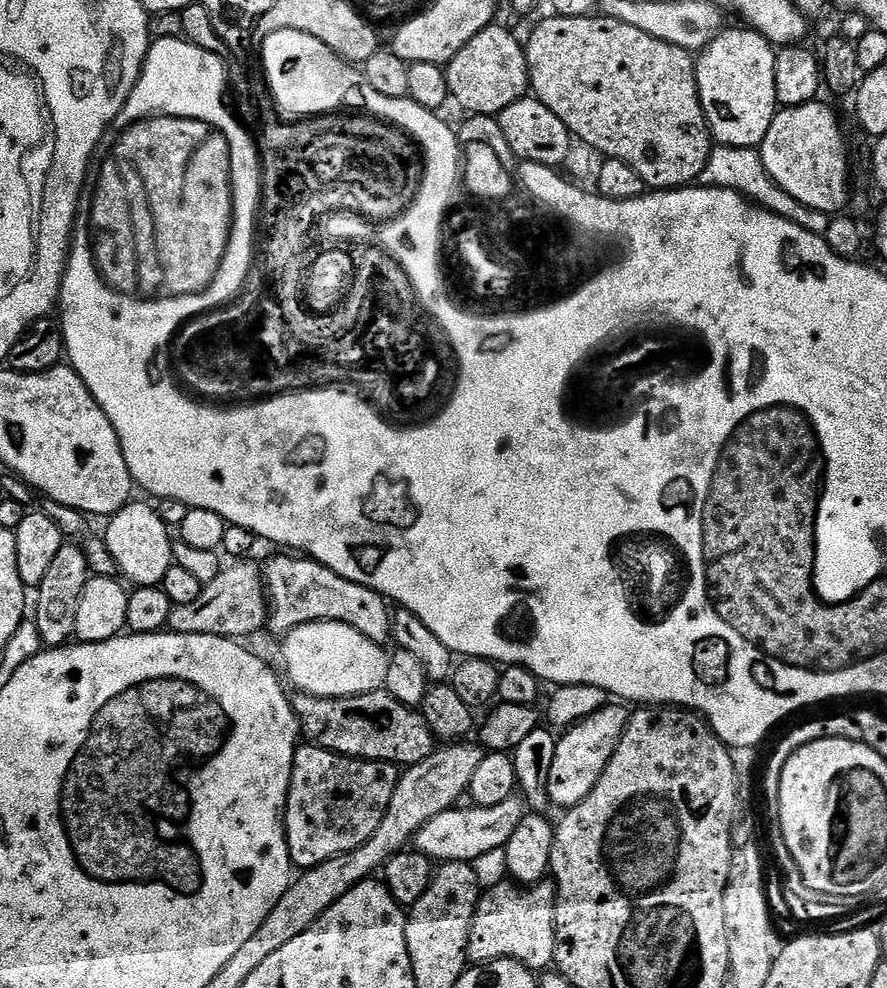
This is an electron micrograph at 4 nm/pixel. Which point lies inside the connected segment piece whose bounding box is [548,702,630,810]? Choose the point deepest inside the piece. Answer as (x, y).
(581, 757)

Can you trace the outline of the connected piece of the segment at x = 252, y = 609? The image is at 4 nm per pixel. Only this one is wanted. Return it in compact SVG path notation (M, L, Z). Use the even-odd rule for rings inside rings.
M236 562L225 567L212 582L204 585L202 594L190 606L173 607L168 628L186 634L210 634L226 636L230 640L243 641L244 636L264 632L270 615L270 597L261 565Z

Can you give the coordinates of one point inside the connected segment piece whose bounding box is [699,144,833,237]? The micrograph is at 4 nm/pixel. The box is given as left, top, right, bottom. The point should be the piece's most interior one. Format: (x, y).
(740, 169)

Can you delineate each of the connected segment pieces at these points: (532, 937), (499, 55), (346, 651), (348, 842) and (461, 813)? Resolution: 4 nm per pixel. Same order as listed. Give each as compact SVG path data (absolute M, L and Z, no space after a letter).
M505 882L487 889L480 897L480 904L476 907L476 917L472 921L469 959L474 962L517 960L533 970L551 969L558 956L556 898L556 885L552 882L541 882L531 886L521 886L515 882Z
M498 27L483 29L446 65L451 99L457 100L465 108L465 113L473 116L499 117L506 106L525 99L530 88L525 45L516 41L514 33Z
M333 620L298 626L283 637L284 664L299 691L315 696L357 696L385 687L388 656L381 645L358 630Z
M315 744L297 747L292 781L288 787L288 805L284 808L284 833L288 839L288 853L297 869L316 868L335 856L344 856L368 843L388 812L402 772L397 765L381 760L355 760L353 756L339 756Z
M516 794L506 802L498 802L498 806L464 807L447 808L442 814L438 814L438 818L426 822L426 826L422 826L422 830L418 830L414 837L415 851L431 857L434 862L446 864L474 862L482 858L482 854L490 854L490 850L504 849L526 815L525 801Z

